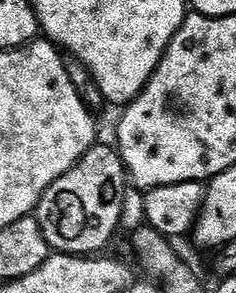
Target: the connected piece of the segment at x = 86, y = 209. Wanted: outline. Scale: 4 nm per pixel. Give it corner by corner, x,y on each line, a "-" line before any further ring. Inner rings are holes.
94,144
59,180
43,192
35,217
50,251
93,256
113,238
125,210
127,175
121,155
112,145

